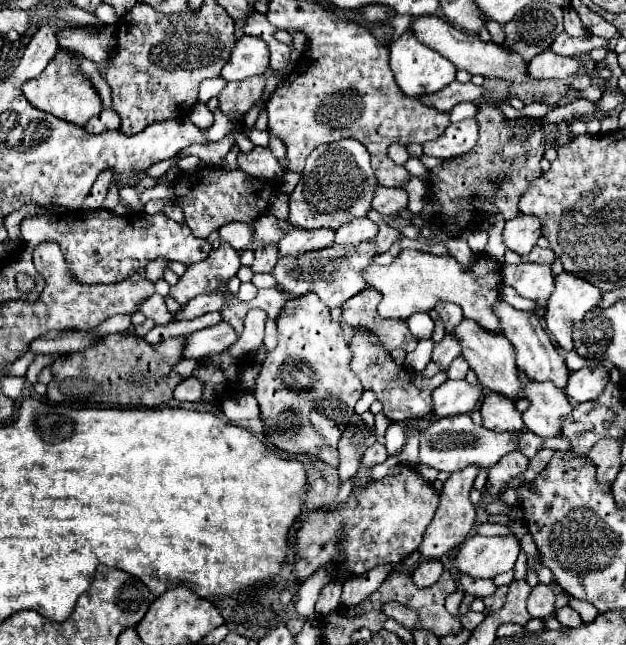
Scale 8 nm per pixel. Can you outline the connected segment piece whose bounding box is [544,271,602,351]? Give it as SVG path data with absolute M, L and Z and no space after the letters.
M562 271L556 277L556 289L548 299L544 321L564 351L574 349L572 329L586 315L586 311L598 305L600 295L602 291L598 287L578 275Z

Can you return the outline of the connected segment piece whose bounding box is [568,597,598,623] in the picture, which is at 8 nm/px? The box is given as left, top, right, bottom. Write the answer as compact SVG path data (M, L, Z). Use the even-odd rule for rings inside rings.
M568 597L568 599L570 599L570 607L580 613L582 623L590 623L590 621L596 619L598 609L594 609L594 605L590 605L590 603L586 603L586 601L580 601L580 599L574 599L574 597Z

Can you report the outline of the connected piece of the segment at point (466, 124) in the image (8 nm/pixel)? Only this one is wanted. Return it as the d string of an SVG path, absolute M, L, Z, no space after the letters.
M464 119L460 123L450 123L446 131L424 145L424 155L452 159L468 153L478 141L478 123L474 119Z

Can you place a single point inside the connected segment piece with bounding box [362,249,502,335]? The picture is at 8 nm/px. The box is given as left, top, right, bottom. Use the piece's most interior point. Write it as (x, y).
(408, 284)

